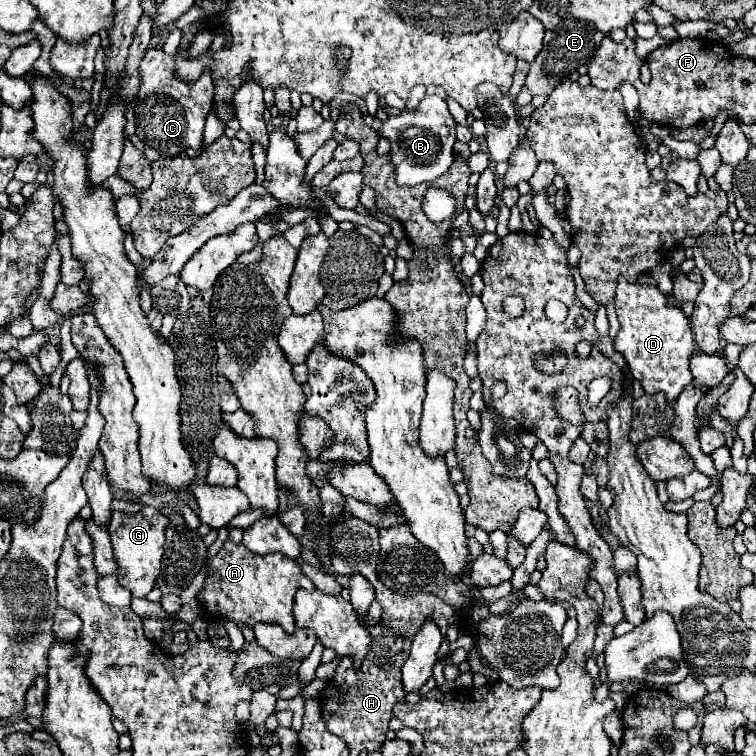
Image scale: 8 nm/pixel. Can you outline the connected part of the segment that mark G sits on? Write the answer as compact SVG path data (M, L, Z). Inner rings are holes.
M145 506L137 514L123 514L123 512L111 514L109 534L115 550L115 560L119 562L119 574L117 574L119 584L131 590L131 594L137 598L145 598L155 586L155 578L159 576L159 570L161 570L167 524L169 524L169 518L153 506Z

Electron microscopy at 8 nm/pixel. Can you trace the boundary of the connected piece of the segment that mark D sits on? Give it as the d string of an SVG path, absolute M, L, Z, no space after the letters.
M619 278L617 282L615 310L621 330L613 340L613 346L627 360L633 378L641 382L645 394L663 392L669 402L677 400L685 384L693 380L689 358L693 356L695 344L687 316L673 306L657 286L629 284L625 278Z

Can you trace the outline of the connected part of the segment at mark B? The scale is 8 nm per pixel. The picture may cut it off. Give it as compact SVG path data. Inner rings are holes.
M425 96L415 110L403 110L397 116L389 116L379 136L387 138L391 144L389 162L395 168L397 186L417 186L423 182L433 182L445 170L449 170L455 144L455 120L447 110L447 104L439 96Z

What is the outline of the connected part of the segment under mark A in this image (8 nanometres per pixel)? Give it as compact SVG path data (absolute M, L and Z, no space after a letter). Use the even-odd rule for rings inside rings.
M227 540L223 544L223 548L211 556L207 560L207 578L205 578L205 586L203 590L197 594L197 600L205 606L203 612L205 616L213 618L213 620L227 620L233 622L237 626L245 624L249 628L253 628L257 622L265 622L265 624L279 624L283 630L287 630L287 634L295 632L295 620L293 620L293 598L295 592L299 588L305 590L313 590L313 582L301 572L299 562L287 558L285 554L251 554L243 544L233 544L231 540Z

